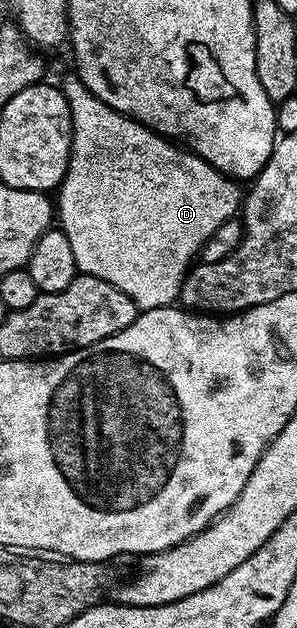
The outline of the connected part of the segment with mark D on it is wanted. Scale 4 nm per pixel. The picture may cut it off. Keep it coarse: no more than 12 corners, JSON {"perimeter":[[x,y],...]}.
{"perimeter":[[69,74],[58,227],[137,309],[180,299],[232,177]]}

